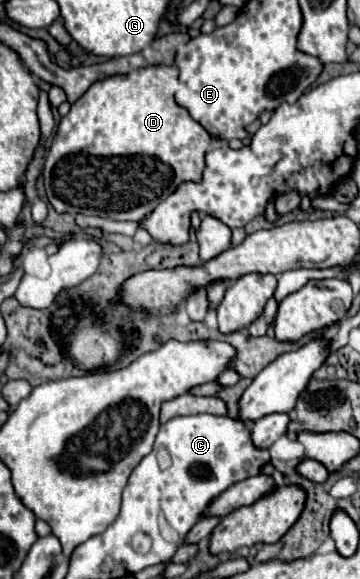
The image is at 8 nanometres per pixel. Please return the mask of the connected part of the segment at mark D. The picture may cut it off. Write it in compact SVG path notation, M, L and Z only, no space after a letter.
M148 66L130 70L122 76L104 78L92 84L90 90L72 104L70 112L58 124L44 164L46 196L58 214L88 214L140 222L152 214L168 194L176 192L180 184L200 182L204 154L212 146L212 136L188 114L188 110L176 104L176 88L176 66Z

